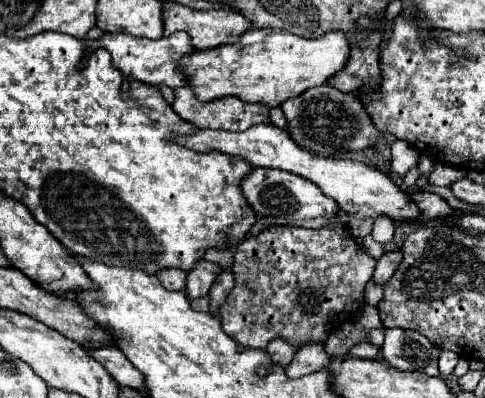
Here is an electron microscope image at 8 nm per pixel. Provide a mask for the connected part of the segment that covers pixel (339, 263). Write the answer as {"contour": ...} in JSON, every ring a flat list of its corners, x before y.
{"contour":[[332,217,332,225,324,227,324,229,298,229,298,227,272,227,264,233,260,233,258,237,250,237,246,239,244,243,240,243,236,247,236,255,234,255,234,267,232,267,232,275,236,279,236,285,234,289,230,291,228,299,226,299,226,305,222,305,220,309,220,321,222,321,222,329,226,335,230,335,236,343,244,345,244,347,252,347,252,349,264,349,274,337,282,337,284,341,288,341,290,345,296,345,296,347,304,347,304,345,310,345,310,343,326,343,328,335,332,333,328,327,332,323,338,323,338,319,342,321,342,317,354,317,358,313,358,309,364,307,364,287,366,283,372,279,372,273,374,273,374,267,376,267,376,261,364,253,358,243,354,241,354,237,350,235,350,229,346,225,338,225,336,223,338,217]]}

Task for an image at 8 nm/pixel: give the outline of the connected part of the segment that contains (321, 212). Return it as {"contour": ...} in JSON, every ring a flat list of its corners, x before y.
{"contour":[[254,169,246,183,242,183,242,191,250,203,250,207,258,213,258,215,272,215,282,219,282,225,296,225,304,219,312,219,312,217,332,217,340,211,338,203,330,197,326,197,312,181,306,181,300,175,292,175,288,171,280,171,280,169]]}

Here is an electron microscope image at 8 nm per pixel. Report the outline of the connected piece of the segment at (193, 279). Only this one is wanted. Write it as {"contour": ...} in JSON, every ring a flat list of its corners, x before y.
{"contour":[[200,261,190,273,188,273,188,281,186,281,186,291,190,299,200,299,204,295,208,295,212,283,216,281,216,277,222,273,222,267,210,261]]}

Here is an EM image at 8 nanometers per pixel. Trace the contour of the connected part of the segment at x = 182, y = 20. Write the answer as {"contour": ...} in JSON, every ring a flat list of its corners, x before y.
{"contour":[[166,1,162,5,162,21,164,21,164,37,170,37,176,31,186,31,190,35,192,47,196,51,204,51,204,49,214,49,218,45,236,43,242,33,246,33,248,29,252,29,250,21,246,17,242,17,240,13,236,13,236,11,230,11,230,9,196,11,196,9,190,9,186,5,172,3,172,1]]}

